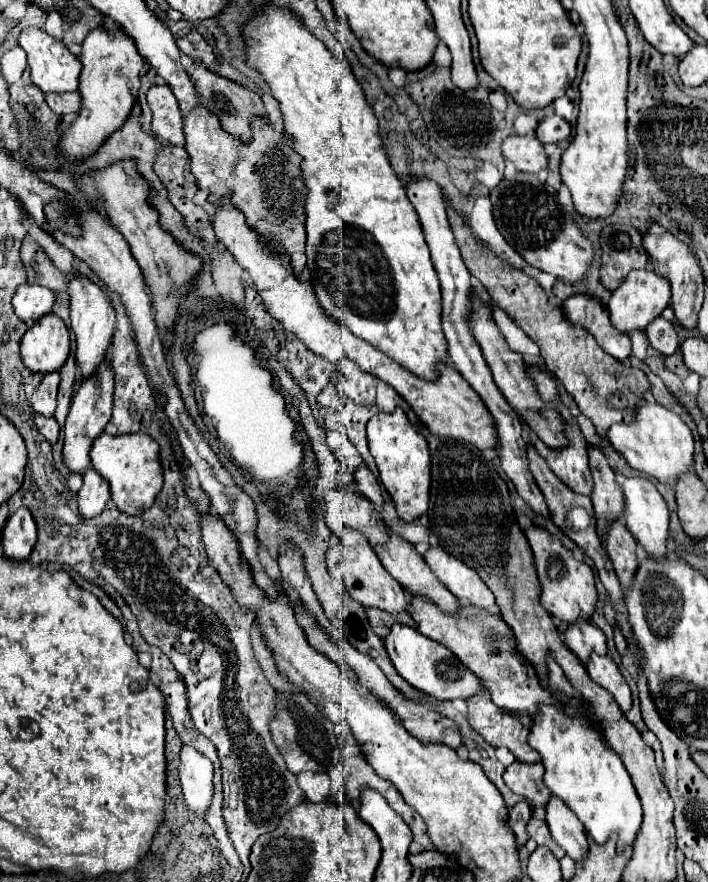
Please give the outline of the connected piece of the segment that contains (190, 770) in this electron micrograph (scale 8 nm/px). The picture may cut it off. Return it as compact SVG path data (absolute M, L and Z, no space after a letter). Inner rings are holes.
M182 745L180 759L178 771L186 805L196 815L204 815L212 801L212 761L190 745Z

